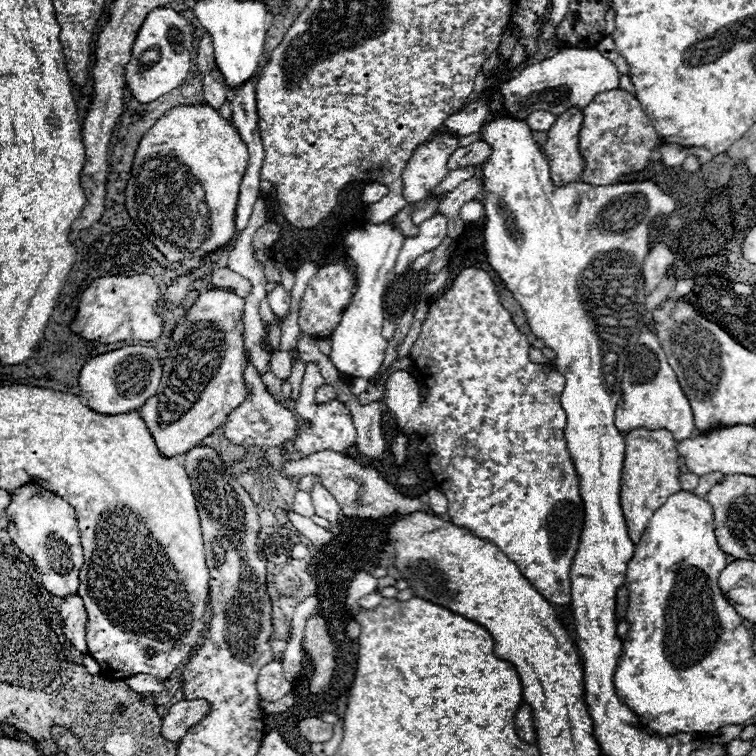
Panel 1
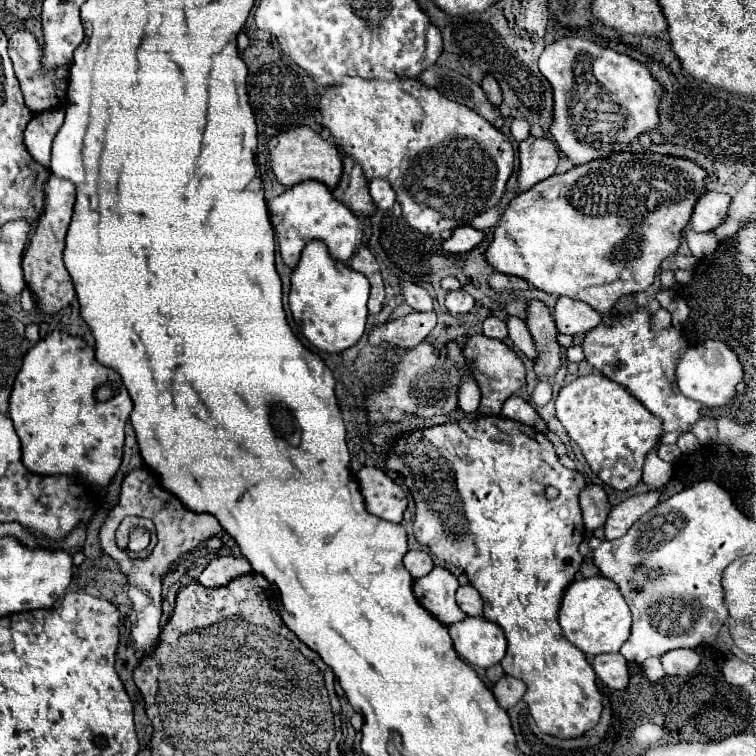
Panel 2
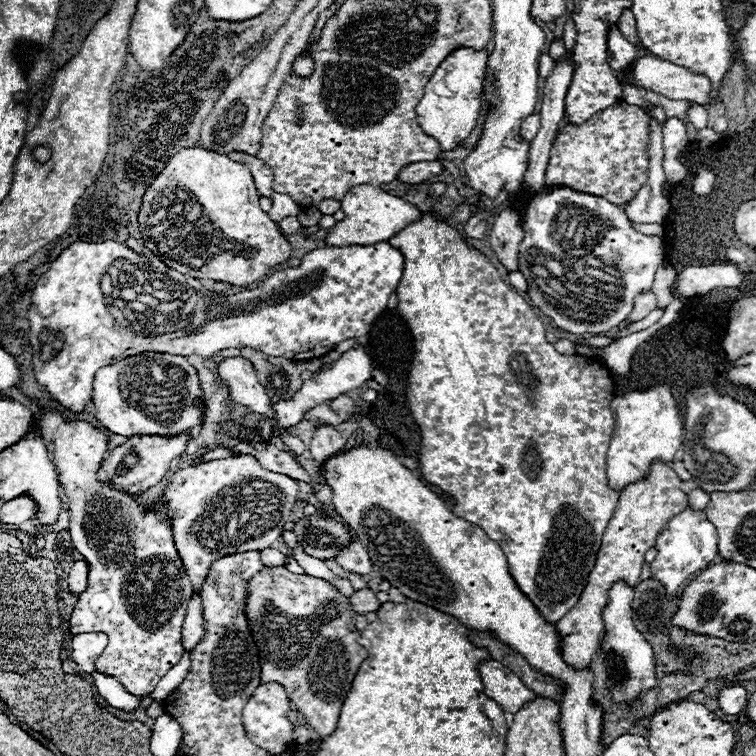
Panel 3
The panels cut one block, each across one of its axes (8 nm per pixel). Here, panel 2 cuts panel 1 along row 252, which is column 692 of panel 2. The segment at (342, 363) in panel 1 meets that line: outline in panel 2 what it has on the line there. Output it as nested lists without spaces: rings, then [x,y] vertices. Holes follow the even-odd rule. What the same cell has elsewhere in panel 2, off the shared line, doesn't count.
[[[708,340],[702,346],[692,346],[684,352],[676,368],[676,384],[680,392],[692,400],[698,400],[704,408],[716,408],[728,404],[736,394],[736,384],[742,380],[742,366],[736,354],[720,340]]]

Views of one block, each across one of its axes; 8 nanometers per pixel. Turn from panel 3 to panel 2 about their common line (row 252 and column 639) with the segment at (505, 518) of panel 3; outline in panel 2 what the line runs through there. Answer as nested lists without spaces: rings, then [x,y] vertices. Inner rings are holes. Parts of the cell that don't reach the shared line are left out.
[[[588,374],[566,384],[556,398],[556,416],[580,446],[592,472],[614,490],[630,490],[642,480],[646,454],[660,444],[662,420],[650,414],[624,386],[602,374]]]

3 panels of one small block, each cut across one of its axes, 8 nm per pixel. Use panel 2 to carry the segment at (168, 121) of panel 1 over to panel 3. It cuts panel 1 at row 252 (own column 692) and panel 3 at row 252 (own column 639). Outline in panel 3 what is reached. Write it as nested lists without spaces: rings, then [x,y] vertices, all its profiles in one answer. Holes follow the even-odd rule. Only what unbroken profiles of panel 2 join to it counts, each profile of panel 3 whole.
[[[204,148],[180,150],[180,154],[172,156],[172,162],[168,162],[156,182],[148,188],[148,194],[142,198],[142,208],[138,214],[140,234],[142,238],[150,238],[144,240],[146,246],[166,266],[190,278],[210,278],[232,286],[248,286],[266,276],[274,266],[286,262],[292,252],[292,244],[282,234],[280,226],[260,208],[258,200],[260,194],[248,166]]]

